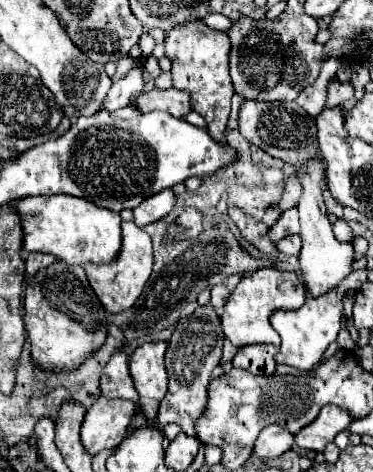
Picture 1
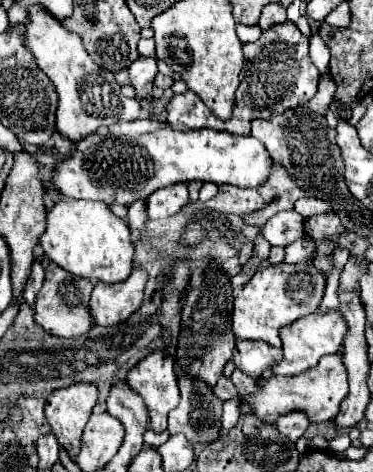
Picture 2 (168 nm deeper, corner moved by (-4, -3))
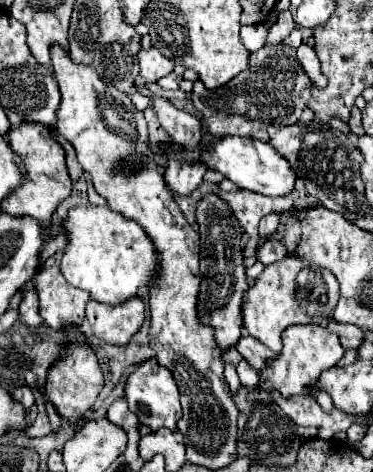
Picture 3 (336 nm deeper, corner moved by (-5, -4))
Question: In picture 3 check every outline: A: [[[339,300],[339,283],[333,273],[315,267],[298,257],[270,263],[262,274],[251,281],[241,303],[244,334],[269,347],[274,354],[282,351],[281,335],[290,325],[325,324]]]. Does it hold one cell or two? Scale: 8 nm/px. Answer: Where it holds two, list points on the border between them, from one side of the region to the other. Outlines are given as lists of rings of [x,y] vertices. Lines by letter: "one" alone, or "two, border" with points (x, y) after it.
A: one

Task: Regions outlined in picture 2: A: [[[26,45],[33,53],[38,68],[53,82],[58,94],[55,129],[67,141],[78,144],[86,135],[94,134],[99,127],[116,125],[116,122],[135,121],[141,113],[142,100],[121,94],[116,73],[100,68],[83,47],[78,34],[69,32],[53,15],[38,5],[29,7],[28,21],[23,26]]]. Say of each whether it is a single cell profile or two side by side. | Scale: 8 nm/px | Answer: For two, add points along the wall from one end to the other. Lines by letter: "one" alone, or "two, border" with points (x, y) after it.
A: one

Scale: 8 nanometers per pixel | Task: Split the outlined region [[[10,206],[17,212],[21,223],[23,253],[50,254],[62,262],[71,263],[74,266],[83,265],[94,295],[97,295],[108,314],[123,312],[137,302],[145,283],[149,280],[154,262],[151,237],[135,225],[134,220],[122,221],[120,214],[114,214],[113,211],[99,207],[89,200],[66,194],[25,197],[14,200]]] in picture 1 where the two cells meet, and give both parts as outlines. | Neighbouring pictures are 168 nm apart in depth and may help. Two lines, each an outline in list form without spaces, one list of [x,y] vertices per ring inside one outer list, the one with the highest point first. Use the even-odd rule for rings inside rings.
[[[53,194],[36,195],[16,199],[10,204],[13,211],[17,212],[22,227],[22,250],[23,253],[36,252],[50,254],[62,262],[83,265],[88,262],[109,263],[116,259],[122,244],[121,217],[114,214],[96,203],[77,198],[73,195]]]
[[[134,220],[122,221],[120,227],[122,244],[116,259],[109,263],[88,262],[83,264],[94,295],[97,295],[108,314],[123,312],[137,302],[145,283],[149,280],[154,263],[152,241],[148,233],[135,225]]]

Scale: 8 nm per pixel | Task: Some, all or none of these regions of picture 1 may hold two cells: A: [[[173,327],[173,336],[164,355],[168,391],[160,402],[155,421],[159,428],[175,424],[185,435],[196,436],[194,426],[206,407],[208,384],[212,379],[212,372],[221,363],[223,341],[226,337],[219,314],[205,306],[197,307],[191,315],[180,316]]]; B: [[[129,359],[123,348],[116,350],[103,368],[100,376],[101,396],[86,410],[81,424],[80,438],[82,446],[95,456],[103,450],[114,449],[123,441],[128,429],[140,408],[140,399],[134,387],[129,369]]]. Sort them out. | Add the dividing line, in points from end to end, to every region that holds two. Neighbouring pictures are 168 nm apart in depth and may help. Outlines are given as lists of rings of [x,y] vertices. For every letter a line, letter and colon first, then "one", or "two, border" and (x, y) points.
A: one
B: two, border (102, 395), (108, 398), (125, 398), (130, 401), (139, 402)

